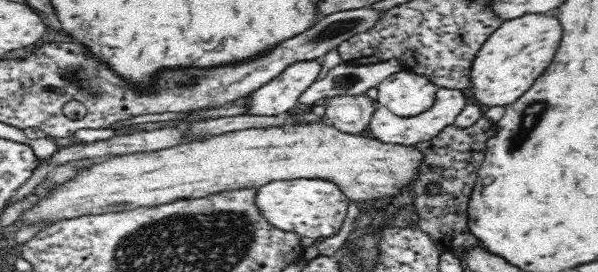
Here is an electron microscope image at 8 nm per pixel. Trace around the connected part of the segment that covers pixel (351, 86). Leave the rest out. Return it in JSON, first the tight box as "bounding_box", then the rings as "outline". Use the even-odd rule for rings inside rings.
{"bounding_box":[298,58,402,105],"outline":[[[400,58],[369,65],[339,64],[328,71],[321,80],[314,81],[299,96],[298,102],[314,105],[327,98],[340,95],[357,95],[377,86],[392,74],[402,71]]]}

